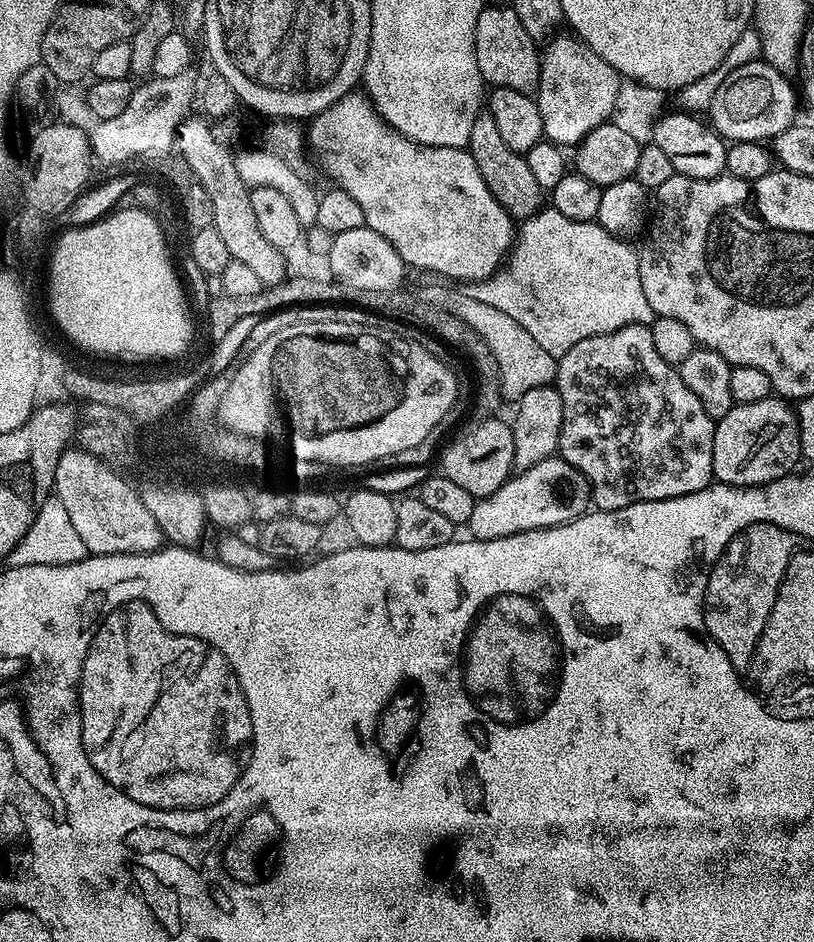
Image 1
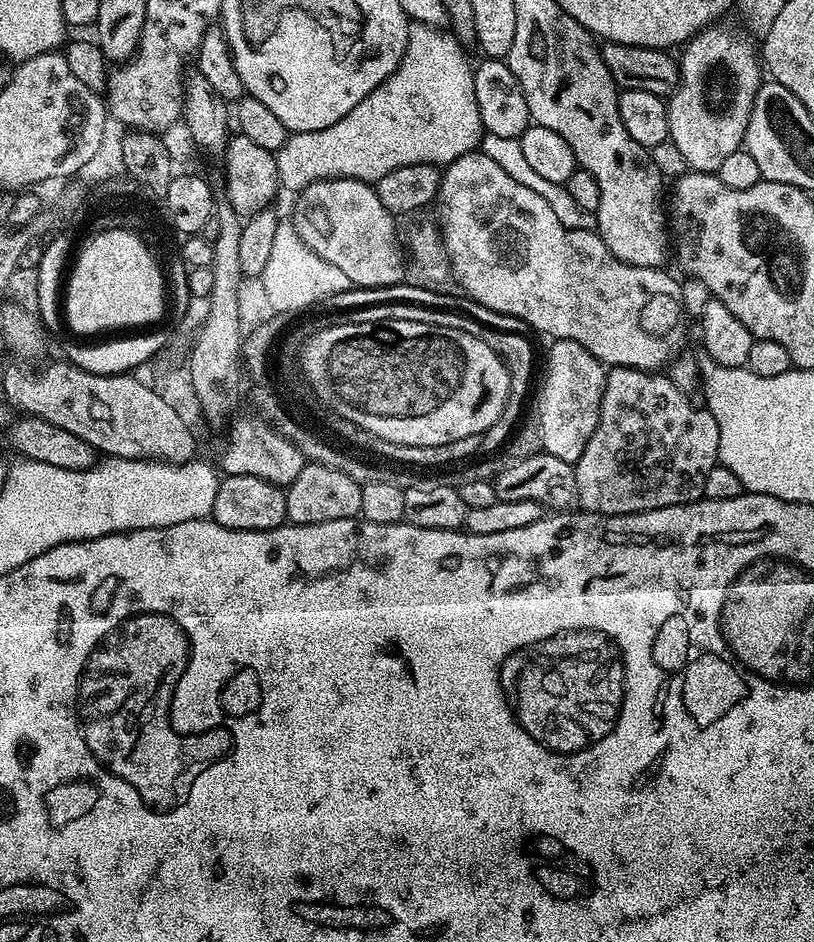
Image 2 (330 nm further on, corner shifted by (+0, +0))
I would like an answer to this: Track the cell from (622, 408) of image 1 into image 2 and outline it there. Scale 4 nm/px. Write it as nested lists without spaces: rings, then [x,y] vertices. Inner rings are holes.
[[[613,367],[604,377],[604,393],[602,394],[602,406],[600,407],[600,421],[590,434],[590,442],[586,442],[586,450],[582,450],[582,458],[578,458],[575,464],[576,470],[576,500],[579,507],[586,512],[597,512],[603,516],[625,516],[635,512],[649,512],[666,506],[678,506],[679,504],[692,504],[701,499],[706,486],[706,474],[717,467],[720,451],[718,450],[718,422],[708,413],[707,407],[695,408],[689,397],[674,386],[674,382],[667,375],[656,372],[643,372],[637,368]]]

